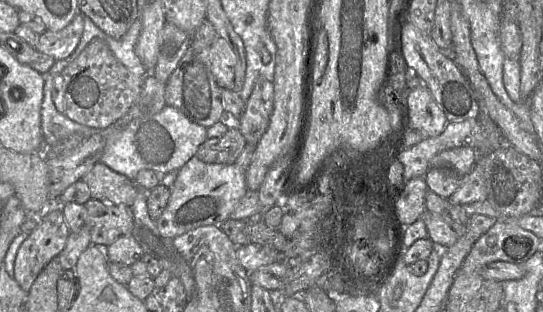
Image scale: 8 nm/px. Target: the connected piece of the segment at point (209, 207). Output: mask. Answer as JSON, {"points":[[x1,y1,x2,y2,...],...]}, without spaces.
{"points":[[195,155,177,171,170,199,161,217,156,220,163,237,173,239,203,226,220,226,233,213,236,205,248,191,246,171,234,164,202,162]]}

